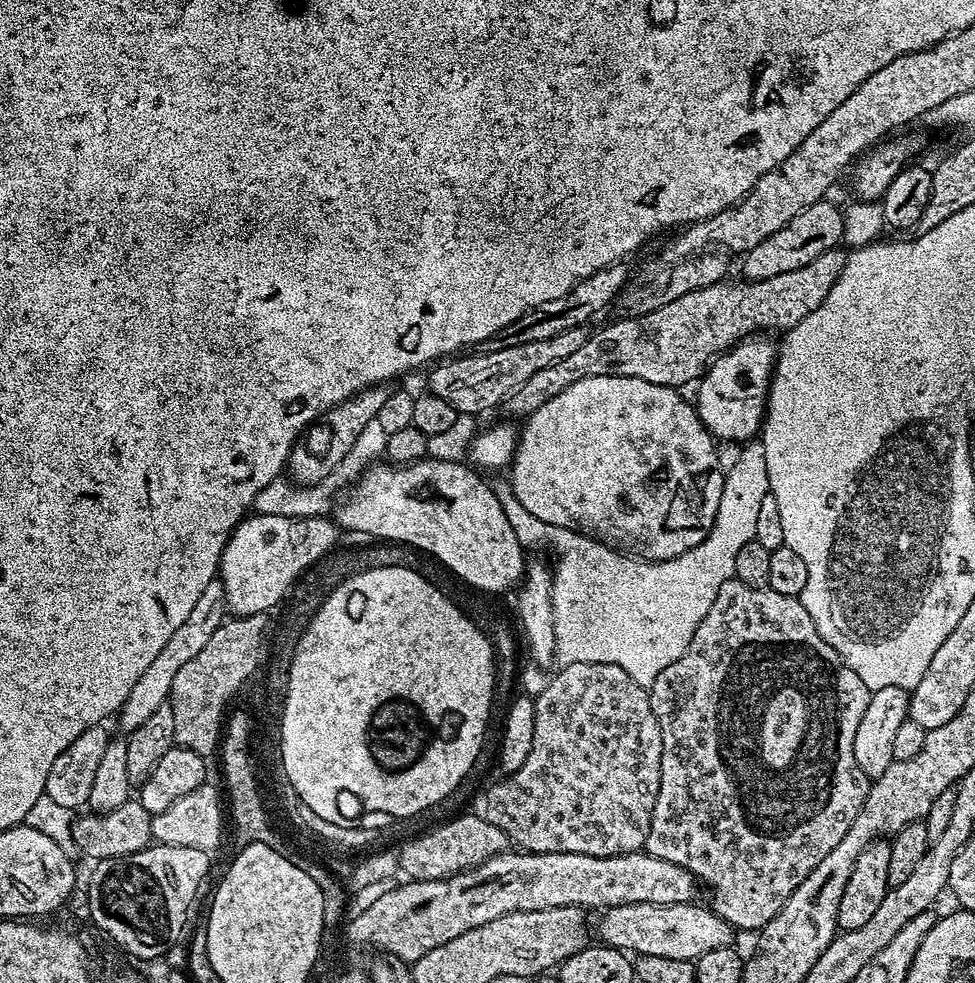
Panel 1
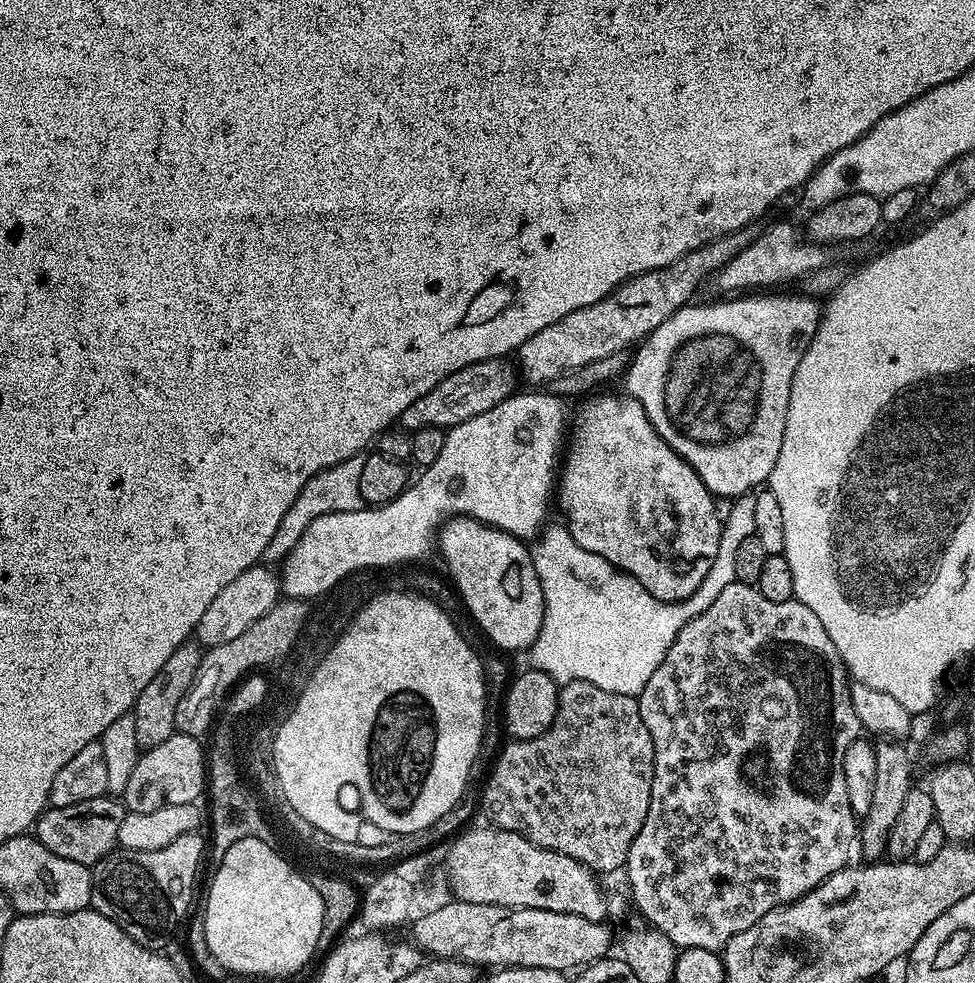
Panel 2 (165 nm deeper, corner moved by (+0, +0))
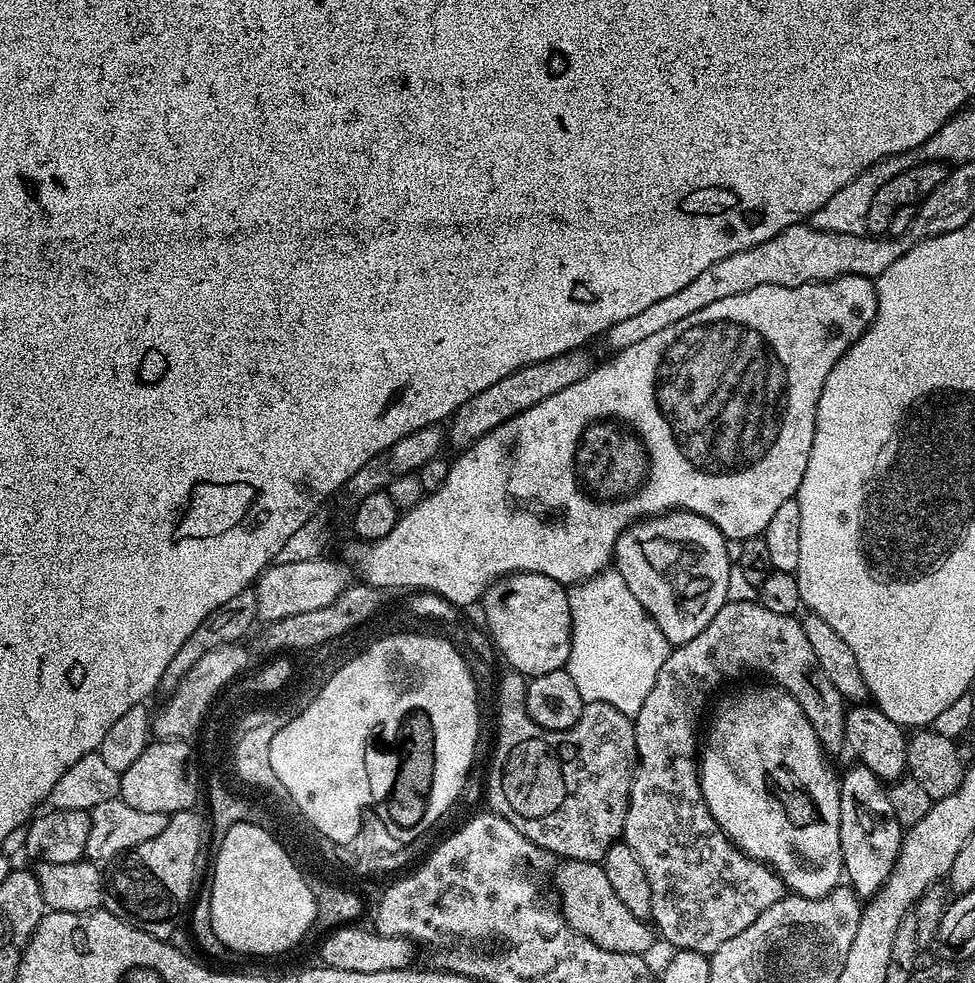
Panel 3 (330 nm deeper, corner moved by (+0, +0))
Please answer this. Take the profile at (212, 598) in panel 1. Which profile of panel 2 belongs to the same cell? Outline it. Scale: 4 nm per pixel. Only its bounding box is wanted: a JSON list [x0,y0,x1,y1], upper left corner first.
[194,566,282,649]

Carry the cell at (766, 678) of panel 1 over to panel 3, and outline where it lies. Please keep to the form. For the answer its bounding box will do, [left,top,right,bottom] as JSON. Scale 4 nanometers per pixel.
[623,598,846,954]

